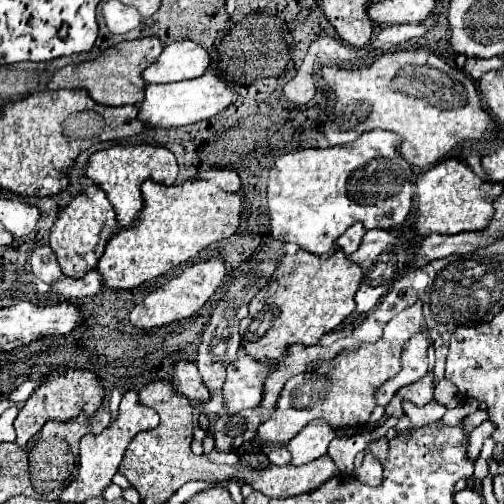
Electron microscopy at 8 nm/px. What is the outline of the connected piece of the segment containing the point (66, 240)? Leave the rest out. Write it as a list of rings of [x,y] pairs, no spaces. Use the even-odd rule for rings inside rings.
[[[98,185],[82,189],[80,195],[76,195],[64,209],[58,211],[50,231],[50,247],[58,257],[62,273],[70,277],[82,277],[88,271],[92,271],[104,251],[106,241],[116,231],[118,231],[116,215],[114,209],[110,207],[110,201],[106,199],[106,193]]]

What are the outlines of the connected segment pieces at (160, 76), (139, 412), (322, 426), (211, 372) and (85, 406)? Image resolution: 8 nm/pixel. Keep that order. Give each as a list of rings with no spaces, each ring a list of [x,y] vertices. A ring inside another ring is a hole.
[[[174,41],[164,47],[162,55],[144,71],[146,83],[174,83],[200,77],[210,65],[206,49],[194,41]]]
[[[128,389],[124,391],[124,397],[122,397],[122,403],[120,403],[120,409],[118,409],[118,417],[100,433],[100,435],[94,435],[94,433],[88,433],[80,439],[80,467],[78,467],[78,475],[76,479],[62,491],[60,495],[60,501],[68,503],[82,503],[86,501],[88,497],[94,497],[94,495],[100,495],[102,489],[112,481],[112,477],[116,475],[118,471],[118,465],[122,461],[122,455],[128,447],[128,443],[132,441],[134,435],[142,433],[142,431],[148,431],[148,429],[154,429],[158,427],[158,413],[152,409],[152,407],[146,407],[146,405],[140,405],[138,403],[138,393],[134,389]]]
[[[314,419],[314,423],[308,423],[288,443],[288,451],[292,453],[292,465],[310,463],[310,461],[322,457],[328,449],[328,443],[334,437],[336,437],[334,429],[324,419]]]
[[[242,199],[242,219],[240,227],[234,235],[230,235],[224,241],[212,243],[206,247],[200,255],[200,259],[210,259],[218,257],[224,259],[226,263],[226,289],[222,289],[216,307],[212,311],[210,323],[204,329],[202,343],[198,347],[196,363],[202,375],[202,381],[206,383],[206,389],[210,395],[216,395],[222,389],[224,377],[226,377],[226,367],[238,357],[238,347],[240,347],[240,335],[238,335],[238,325],[240,319],[248,315],[248,301],[268,283],[270,275],[276,271],[276,265],[280,257],[286,253],[282,243],[276,243],[274,237],[270,235],[270,221],[268,221],[268,207],[266,201],[254,201],[254,199]]]
[[[66,369],[64,373],[50,371],[48,375],[44,375],[40,387],[28,397],[24,407],[18,411],[18,417],[14,421],[16,435],[18,435],[16,443],[24,447],[28,439],[36,435],[46,421],[54,421],[54,419],[68,421],[78,417],[80,411],[84,411],[86,415],[94,415],[94,411],[102,405],[104,395],[106,395],[106,389],[102,387],[98,375],[92,371],[86,371],[86,369]]]

